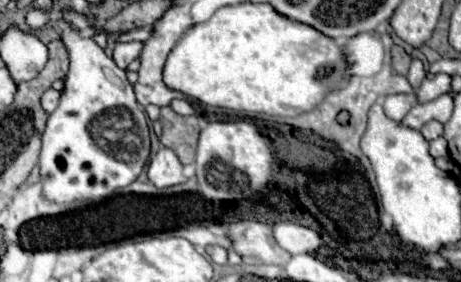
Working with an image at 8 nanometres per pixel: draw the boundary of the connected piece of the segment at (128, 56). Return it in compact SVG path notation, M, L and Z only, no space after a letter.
M127 42L127 44L117 44L115 50L113 50L113 60L119 68L127 68L141 52L141 44L137 42Z

